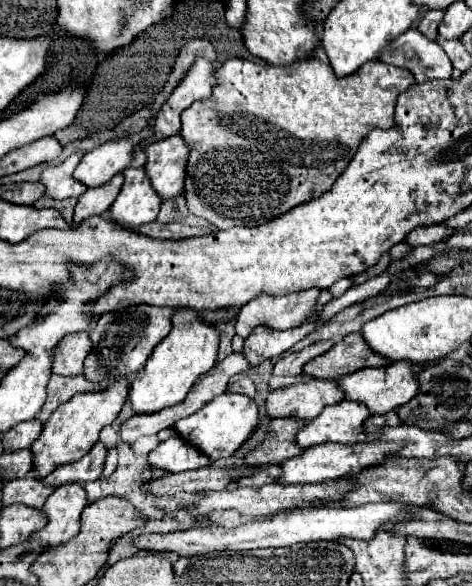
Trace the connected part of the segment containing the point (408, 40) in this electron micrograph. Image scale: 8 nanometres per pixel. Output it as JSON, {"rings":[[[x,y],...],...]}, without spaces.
{"rings":[[[409,29],[405,35],[393,39],[389,51],[381,55],[381,61],[411,71],[415,83],[445,79],[451,77],[453,71],[443,47],[437,41],[425,37],[419,29]]]}

